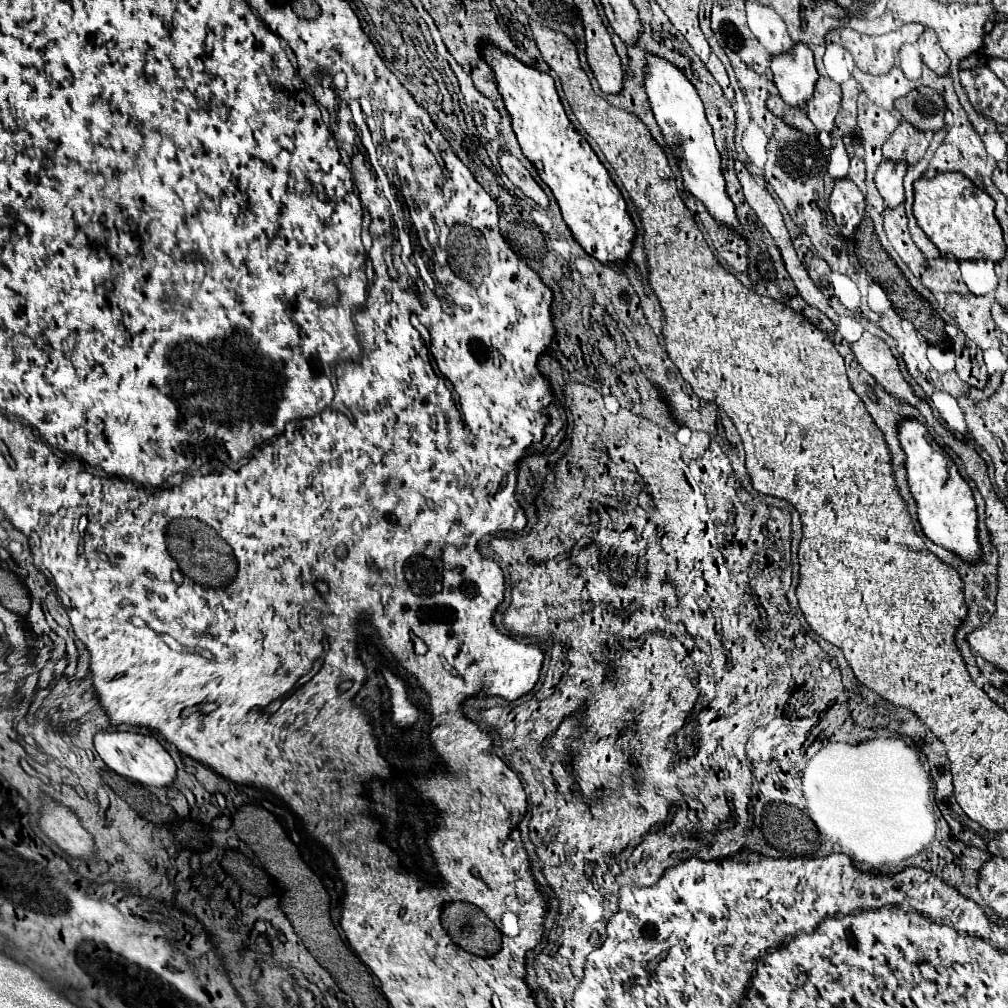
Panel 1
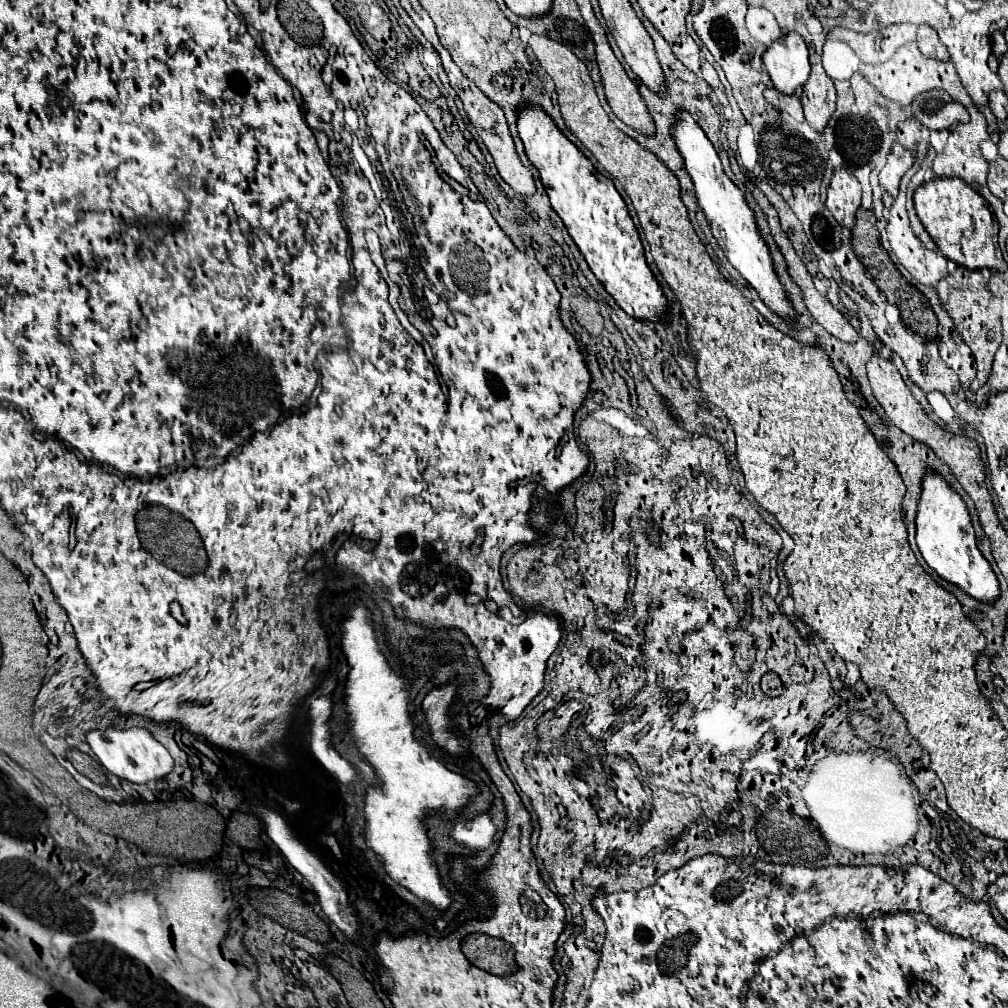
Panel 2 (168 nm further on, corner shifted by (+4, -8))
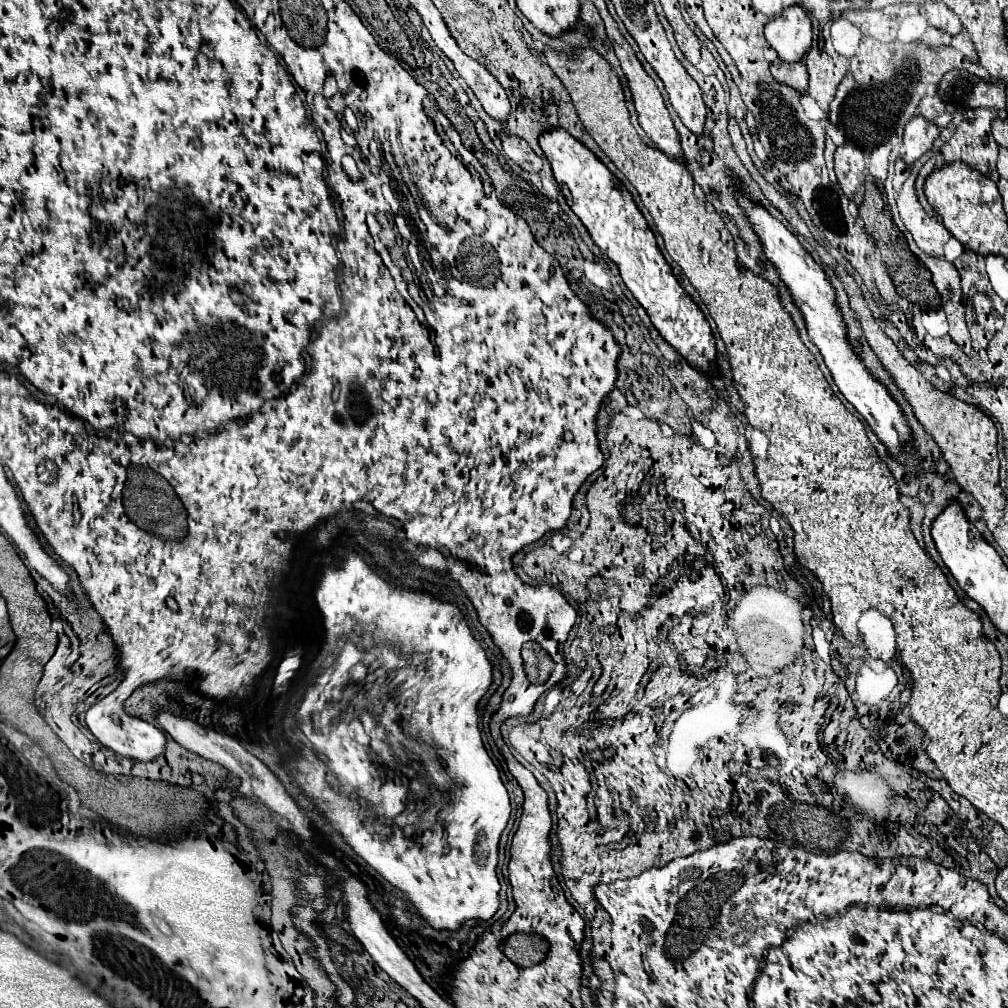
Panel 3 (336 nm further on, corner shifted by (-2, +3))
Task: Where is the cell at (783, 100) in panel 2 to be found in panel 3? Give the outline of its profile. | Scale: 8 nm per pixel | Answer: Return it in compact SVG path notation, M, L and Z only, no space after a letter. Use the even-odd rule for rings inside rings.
M776 58L770 66L770 72L780 84L788 84L790 88L798 90L800 94L804 94L808 90L808 72L802 62L800 64L784 64L780 58Z

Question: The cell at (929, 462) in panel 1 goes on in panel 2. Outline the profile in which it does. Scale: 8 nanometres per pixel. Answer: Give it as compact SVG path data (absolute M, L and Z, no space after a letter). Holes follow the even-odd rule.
M926 473L922 481L922 499L916 517L916 545L928 567L934 569L940 579L956 585L972 599L992 605L1000 597L998 579L976 547L976 535L964 501L940 475L934 473Z

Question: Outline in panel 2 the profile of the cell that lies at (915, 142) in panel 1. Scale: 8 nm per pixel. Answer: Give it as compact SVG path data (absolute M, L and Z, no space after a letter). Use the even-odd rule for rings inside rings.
M910 117L898 125L896 137L906 149L912 149L916 153L930 149L930 141L928 141L930 131L928 131L928 127L922 127L922 123L918 123L918 119L914 119L914 117Z

